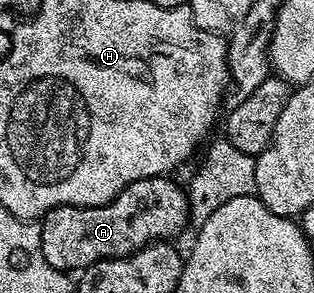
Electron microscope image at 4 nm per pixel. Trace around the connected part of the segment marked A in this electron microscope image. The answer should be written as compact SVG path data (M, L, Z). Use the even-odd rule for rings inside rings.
M170 177L162 178L146 178L145 180L137 180L133 184L129 184L129 188L122 190L116 198L111 202L106 202L103 206L58 206L53 208L49 213L43 215L41 219L41 248L45 252L45 260L55 270L64 272L82 272L88 266L97 264L106 258L124 258L130 254L137 253L141 248L145 248L150 242L165 242L174 239L174 234L179 234L183 229L189 226L188 217L188 191L183 186L179 187L177 183L170 182Z

